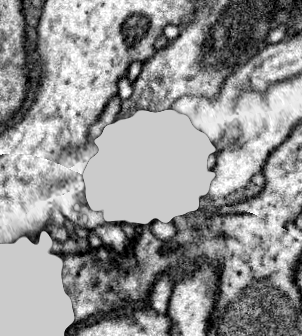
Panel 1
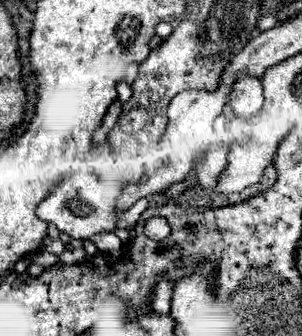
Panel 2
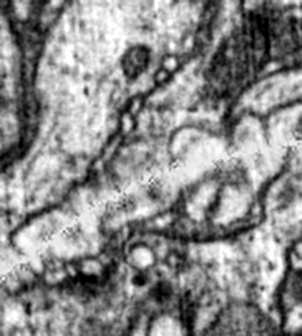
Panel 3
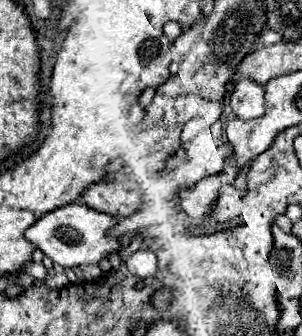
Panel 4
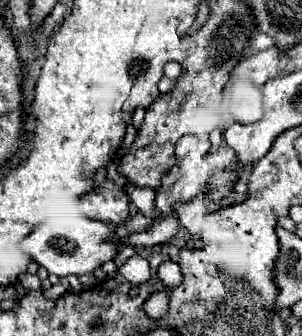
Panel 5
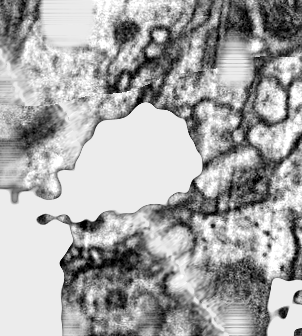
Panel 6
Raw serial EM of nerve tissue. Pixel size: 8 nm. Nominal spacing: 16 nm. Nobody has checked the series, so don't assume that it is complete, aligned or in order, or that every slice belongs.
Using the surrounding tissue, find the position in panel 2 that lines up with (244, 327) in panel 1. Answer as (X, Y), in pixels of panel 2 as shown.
(249, 318)

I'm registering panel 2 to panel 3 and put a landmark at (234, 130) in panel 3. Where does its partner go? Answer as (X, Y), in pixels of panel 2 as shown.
(231, 90)

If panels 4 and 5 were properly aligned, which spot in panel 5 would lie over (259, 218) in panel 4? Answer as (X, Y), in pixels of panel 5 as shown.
(263, 221)

